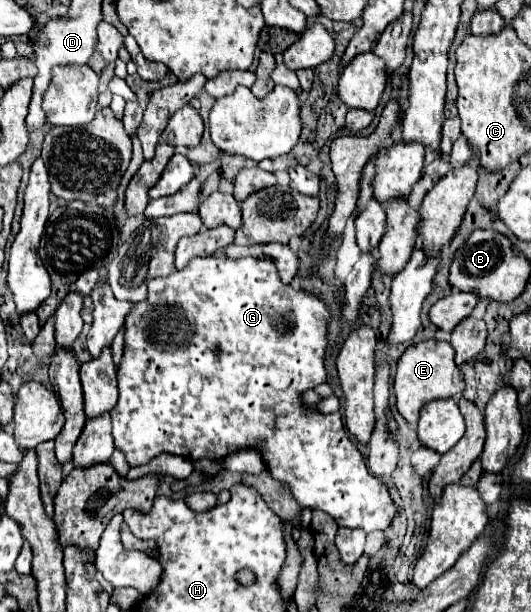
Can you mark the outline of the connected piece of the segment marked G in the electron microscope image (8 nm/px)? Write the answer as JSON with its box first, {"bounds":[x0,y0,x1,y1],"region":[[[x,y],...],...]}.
{"bounds":[111,254,395,532],"region":[[[223,254],[207,256],[207,258],[195,258],[185,270],[177,270],[169,274],[167,278],[153,278],[149,282],[149,296],[147,300],[139,302],[133,306],[133,310],[127,314],[125,320],[125,348],[123,348],[123,358],[117,370],[117,382],[119,382],[119,402],[111,410],[113,418],[113,438],[115,438],[115,448],[123,450],[127,454],[127,462],[131,466],[145,464],[149,458],[167,452],[167,454],[177,454],[189,460],[223,460],[227,454],[237,452],[241,448],[253,448],[253,446],[263,446],[263,460],[273,474],[275,480],[291,484],[291,492],[295,500],[303,508],[317,508],[327,512],[337,526],[343,528],[361,528],[365,532],[375,532],[375,530],[385,530],[393,516],[395,516],[395,506],[393,500],[389,498],[387,486],[369,474],[363,456],[359,454],[357,446],[349,438],[349,434],[343,428],[343,418],[339,412],[335,414],[321,414],[321,412],[305,412],[301,404],[301,392],[315,388],[317,384],[325,382],[327,370],[325,370],[325,346],[327,346],[327,318],[329,312],[325,304],[303,290],[297,290],[293,284],[283,284],[277,276],[275,264],[269,258],[239,258],[239,260],[229,260],[223,258]]]}

